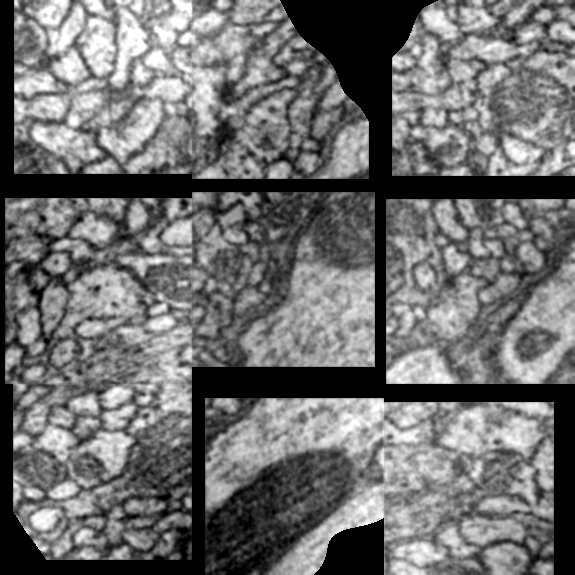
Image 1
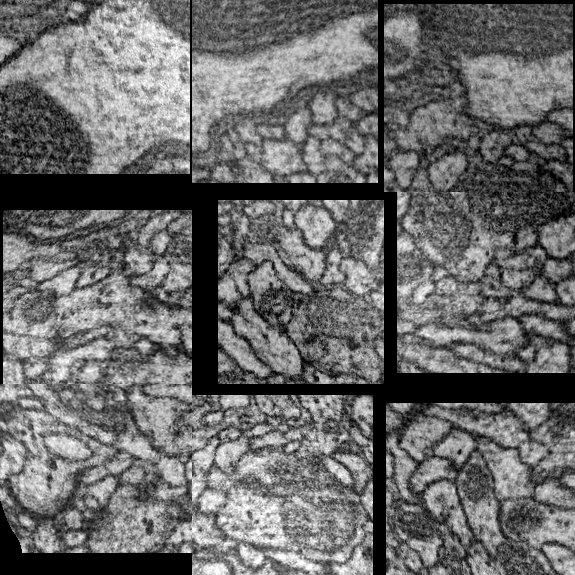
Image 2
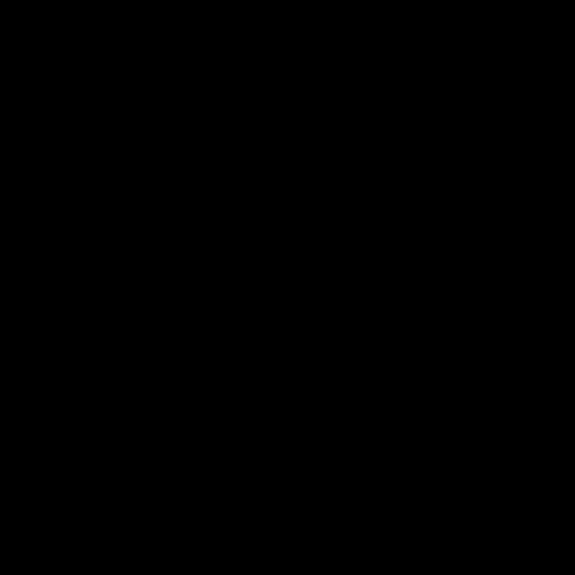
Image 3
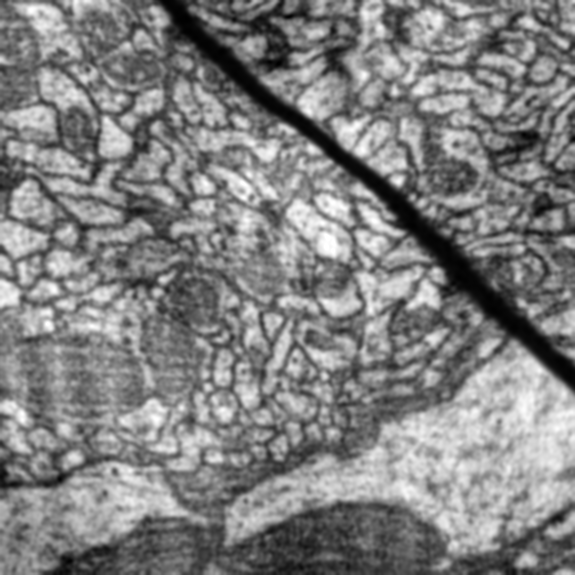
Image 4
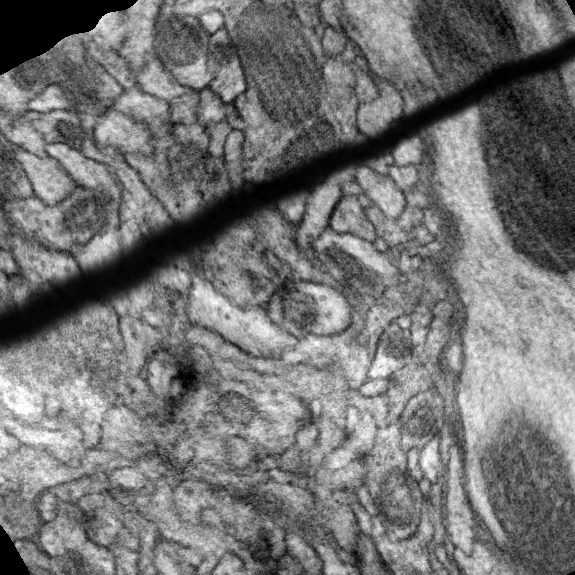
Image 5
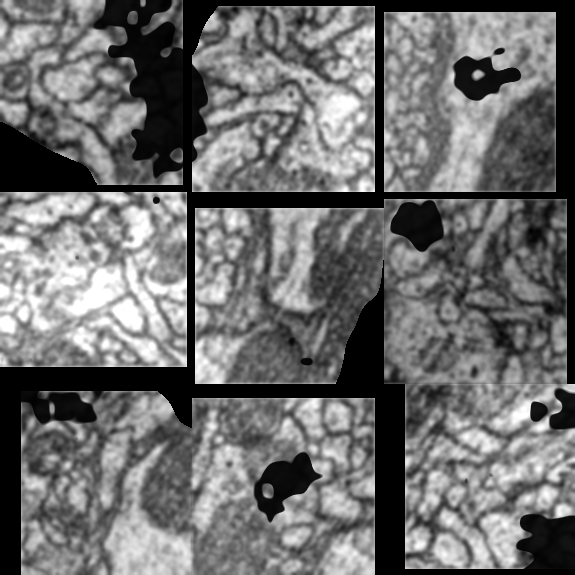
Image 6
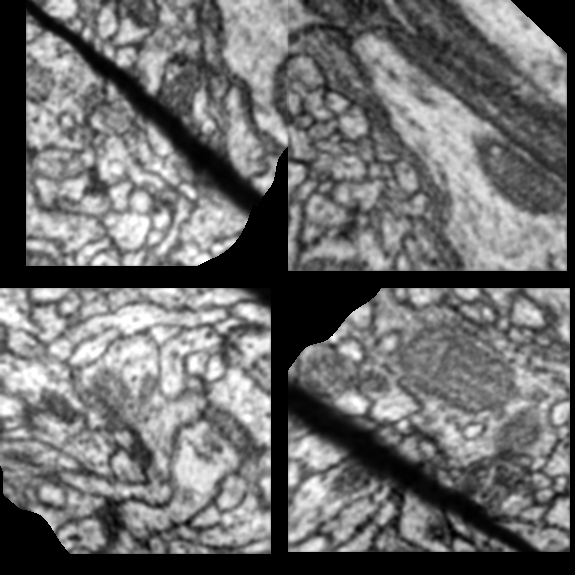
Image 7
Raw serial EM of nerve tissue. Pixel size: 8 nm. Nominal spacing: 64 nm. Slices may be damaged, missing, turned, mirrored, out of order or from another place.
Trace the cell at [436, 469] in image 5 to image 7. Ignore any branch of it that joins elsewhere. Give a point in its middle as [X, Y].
[199, 112]

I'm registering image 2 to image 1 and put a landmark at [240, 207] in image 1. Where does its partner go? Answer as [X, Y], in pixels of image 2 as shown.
[125, 287]

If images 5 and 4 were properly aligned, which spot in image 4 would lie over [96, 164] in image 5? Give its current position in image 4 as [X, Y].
[44, 168]

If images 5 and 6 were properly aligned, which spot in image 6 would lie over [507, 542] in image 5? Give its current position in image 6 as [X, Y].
[167, 450]

